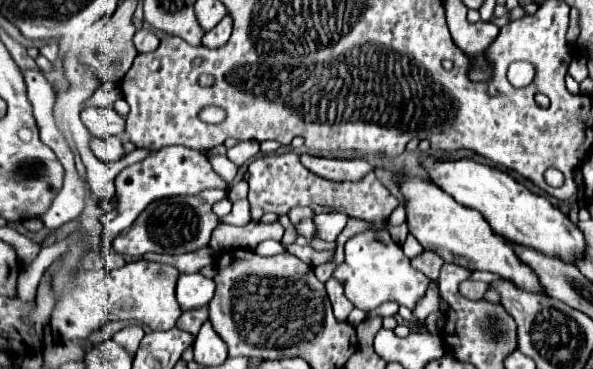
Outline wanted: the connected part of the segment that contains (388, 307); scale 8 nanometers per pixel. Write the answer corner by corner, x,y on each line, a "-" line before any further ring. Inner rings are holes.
391,302
391,304
383,304
381,308
375,308
375,310
367,312
367,318
373,318
373,316
381,316
381,318
385,318
385,316
395,316
397,308
399,308
399,306
397,306
395,302

